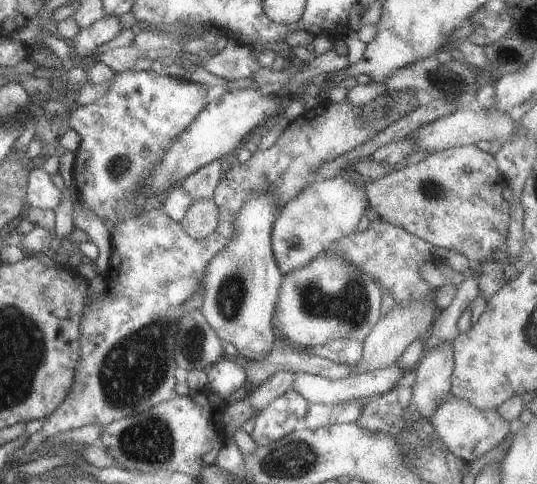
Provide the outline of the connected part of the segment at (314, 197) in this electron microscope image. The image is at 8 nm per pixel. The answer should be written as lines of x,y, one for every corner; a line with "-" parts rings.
337,174
331,180
319,178
307,184
297,196
293,196
285,206
281,206
279,216
273,222
271,246
281,274
309,264
315,256
327,252
341,238
353,234
367,206
369,204
365,190
359,188
351,174

